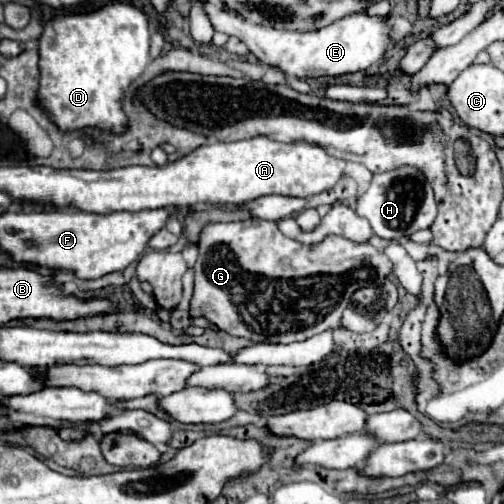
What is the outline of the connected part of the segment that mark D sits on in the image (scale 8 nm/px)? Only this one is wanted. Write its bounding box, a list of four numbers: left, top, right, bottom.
[40,1,150,133]

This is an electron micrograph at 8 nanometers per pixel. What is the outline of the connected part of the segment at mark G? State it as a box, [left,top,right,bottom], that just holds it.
[190,217,392,343]

